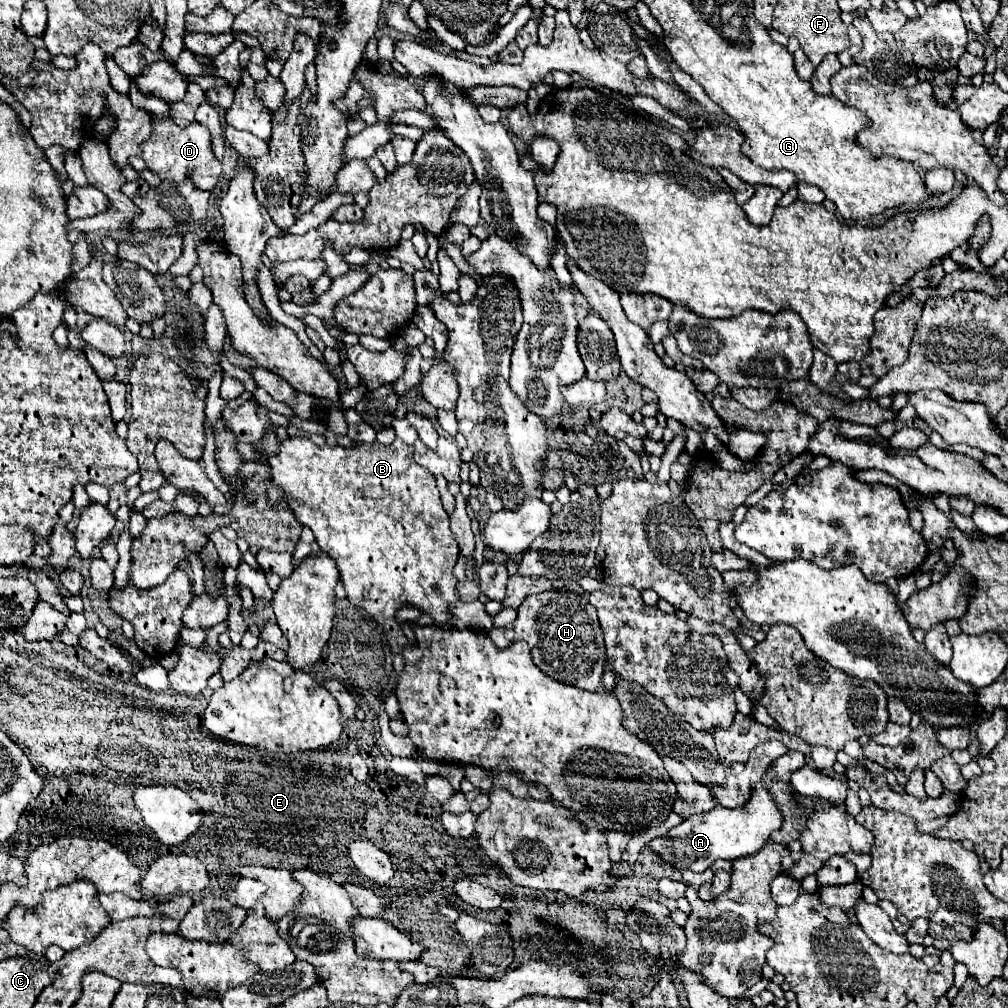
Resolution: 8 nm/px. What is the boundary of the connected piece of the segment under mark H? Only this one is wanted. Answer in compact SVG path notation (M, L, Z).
M566 588L526 596L512 624L512 642L516 640L528 642L534 664L550 678L576 686L580 690L600 688L606 666L606 648L596 608L588 602L586 596L580 596Z

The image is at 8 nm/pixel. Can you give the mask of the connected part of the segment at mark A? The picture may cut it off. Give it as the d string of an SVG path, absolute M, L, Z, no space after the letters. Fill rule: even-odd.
M788 750L784 756L780 756L774 762L774 768L770 768L768 778L758 782L754 786L754 792L750 796L750 802L744 808L714 808L706 814L696 814L686 818L682 824L674 826L672 830L668 830L664 836L654 838L650 842L650 848L654 854L660 856L662 862L674 866L676 870L692 870L692 872L704 872L714 860L722 858L722 860L734 860L740 856L748 856L752 852L758 852L766 842L768 836L778 830L782 826L782 814L776 808L768 788L770 788L770 780L774 776L778 776L784 782L790 782L790 774L796 772L798 768L802 768L806 764L806 756L796 752L796 750Z

